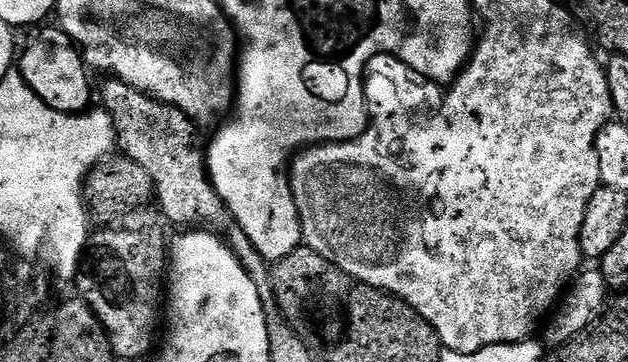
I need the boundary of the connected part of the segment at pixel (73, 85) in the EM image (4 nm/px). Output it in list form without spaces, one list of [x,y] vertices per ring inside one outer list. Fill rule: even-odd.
[[[42,26],[31,31],[34,33],[31,34],[26,49],[23,52],[21,49],[20,71],[24,82],[52,110],[71,114],[87,111],[91,107],[89,76],[91,73],[88,71],[83,53],[67,32],[57,26],[46,27]]]

